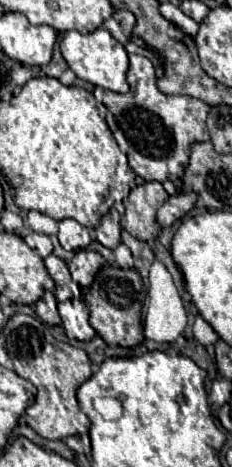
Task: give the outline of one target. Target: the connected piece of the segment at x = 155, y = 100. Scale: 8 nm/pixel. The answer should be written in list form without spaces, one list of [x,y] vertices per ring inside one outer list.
[[[131,54],[129,60],[127,82],[131,90],[127,94],[105,92],[103,102],[107,106],[107,124],[137,176],[145,178],[147,182],[177,182],[189,162],[191,144],[209,140],[205,126],[209,106],[193,96],[169,96],[159,92],[155,84],[155,68],[149,58]]]

